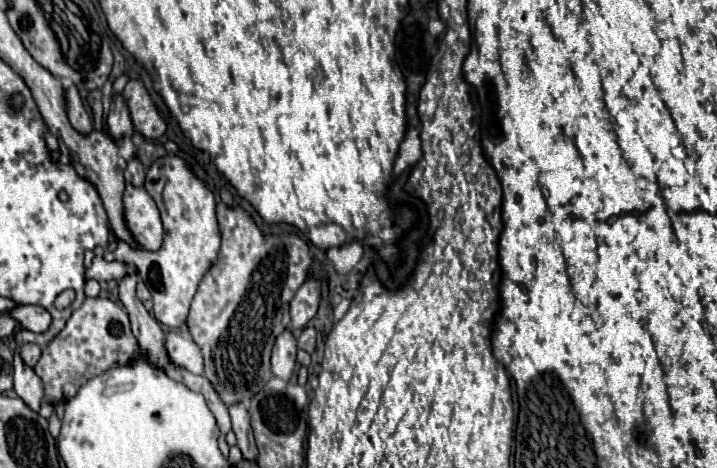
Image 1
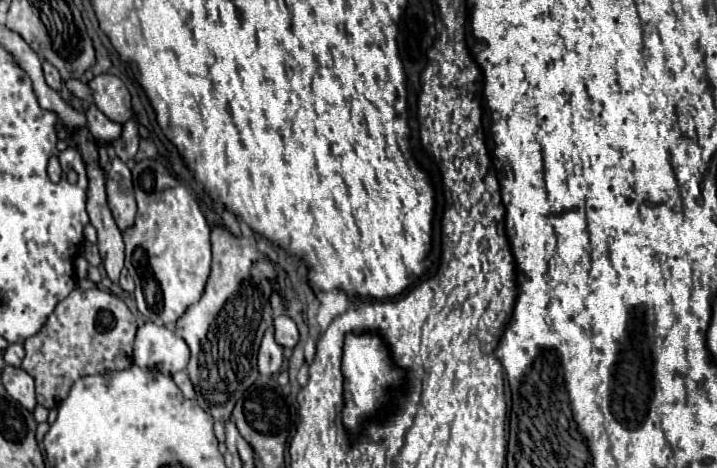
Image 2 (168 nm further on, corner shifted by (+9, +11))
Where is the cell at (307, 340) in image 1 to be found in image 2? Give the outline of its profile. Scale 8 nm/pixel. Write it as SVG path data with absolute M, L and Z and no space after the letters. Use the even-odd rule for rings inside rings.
M278 315L274 319L274 333L276 333L276 341L282 347L296 347L298 341L300 341L298 327L288 315Z

